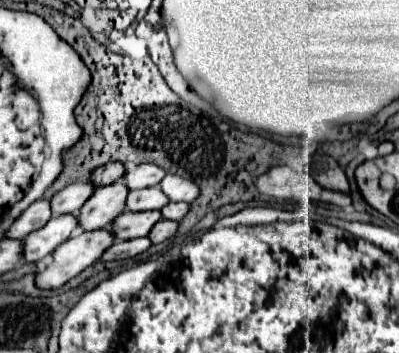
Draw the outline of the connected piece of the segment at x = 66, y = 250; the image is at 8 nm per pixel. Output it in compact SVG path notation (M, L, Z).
M106 229L74 233L52 253L52 263L34 277L36 287L44 291L60 289L72 277L98 261L100 255L112 245L112 241L114 237Z

